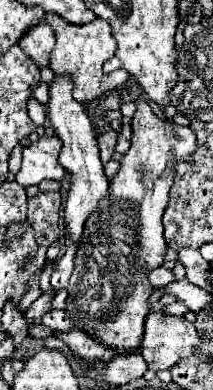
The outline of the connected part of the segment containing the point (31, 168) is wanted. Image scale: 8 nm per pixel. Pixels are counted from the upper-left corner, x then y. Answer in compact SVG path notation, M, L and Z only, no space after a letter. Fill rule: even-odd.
M40 136L38 142L22 150L22 166L16 182L24 188L38 186L42 180L62 180L66 170L58 162L62 142L58 136Z

